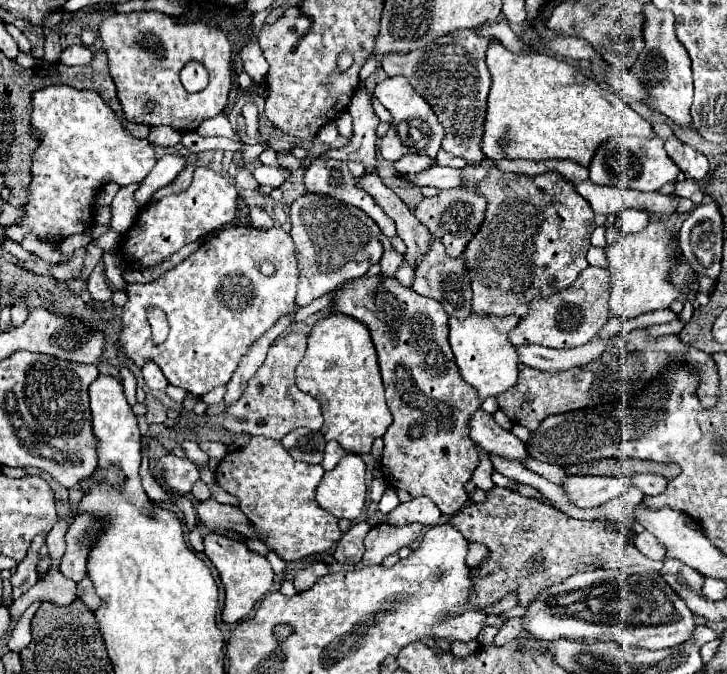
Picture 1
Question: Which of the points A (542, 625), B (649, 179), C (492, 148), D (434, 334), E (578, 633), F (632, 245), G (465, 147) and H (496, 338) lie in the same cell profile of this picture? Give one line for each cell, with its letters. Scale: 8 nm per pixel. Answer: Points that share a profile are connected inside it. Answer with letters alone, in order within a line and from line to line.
A E
B
C
D
F
G
H

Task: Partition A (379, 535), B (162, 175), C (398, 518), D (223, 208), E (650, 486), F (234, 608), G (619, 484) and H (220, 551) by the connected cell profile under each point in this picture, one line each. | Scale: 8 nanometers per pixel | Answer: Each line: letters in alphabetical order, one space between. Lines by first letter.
A
B
C
D
E
F H
G

